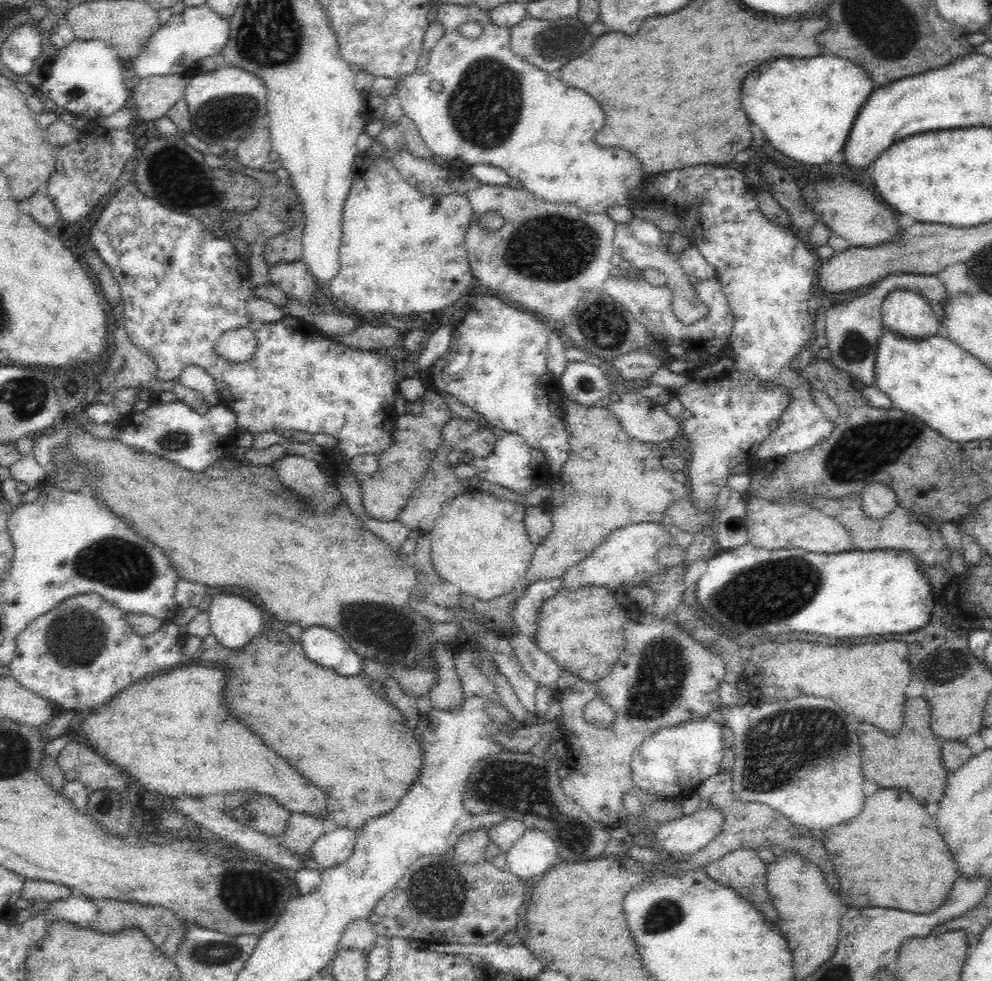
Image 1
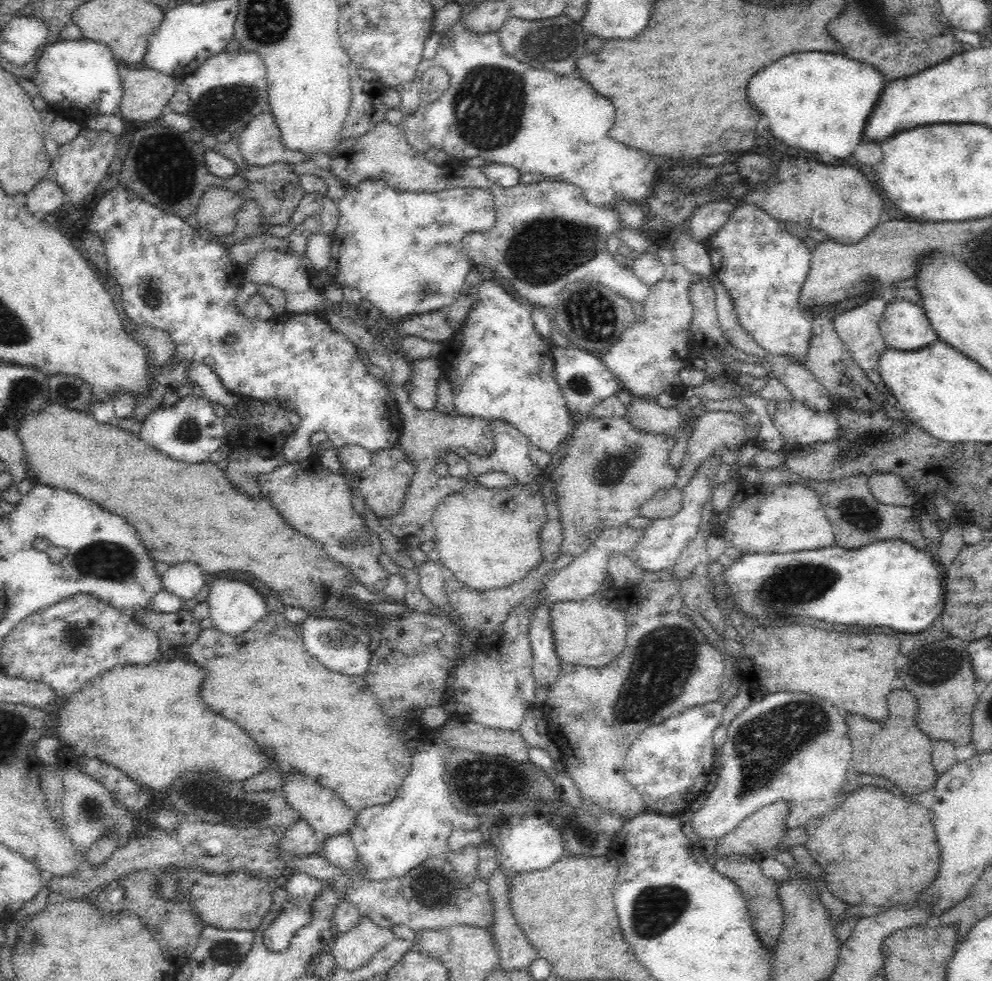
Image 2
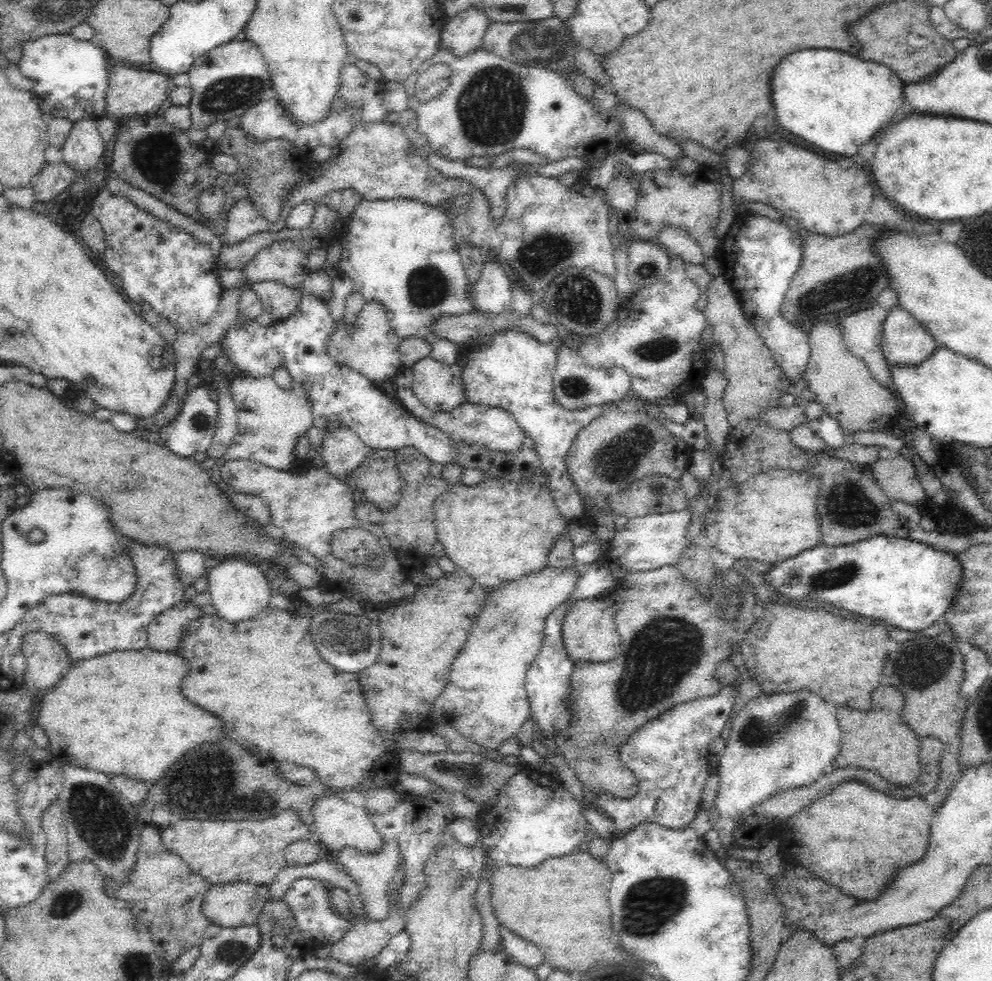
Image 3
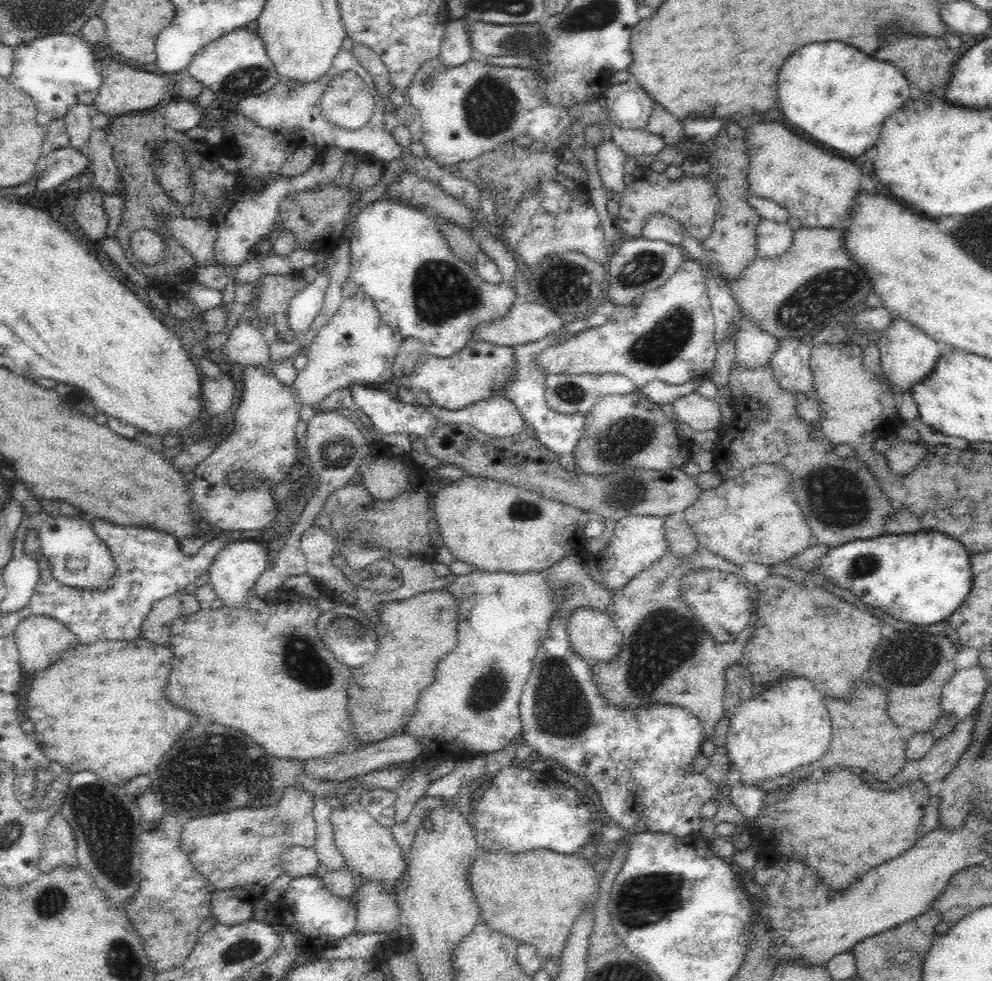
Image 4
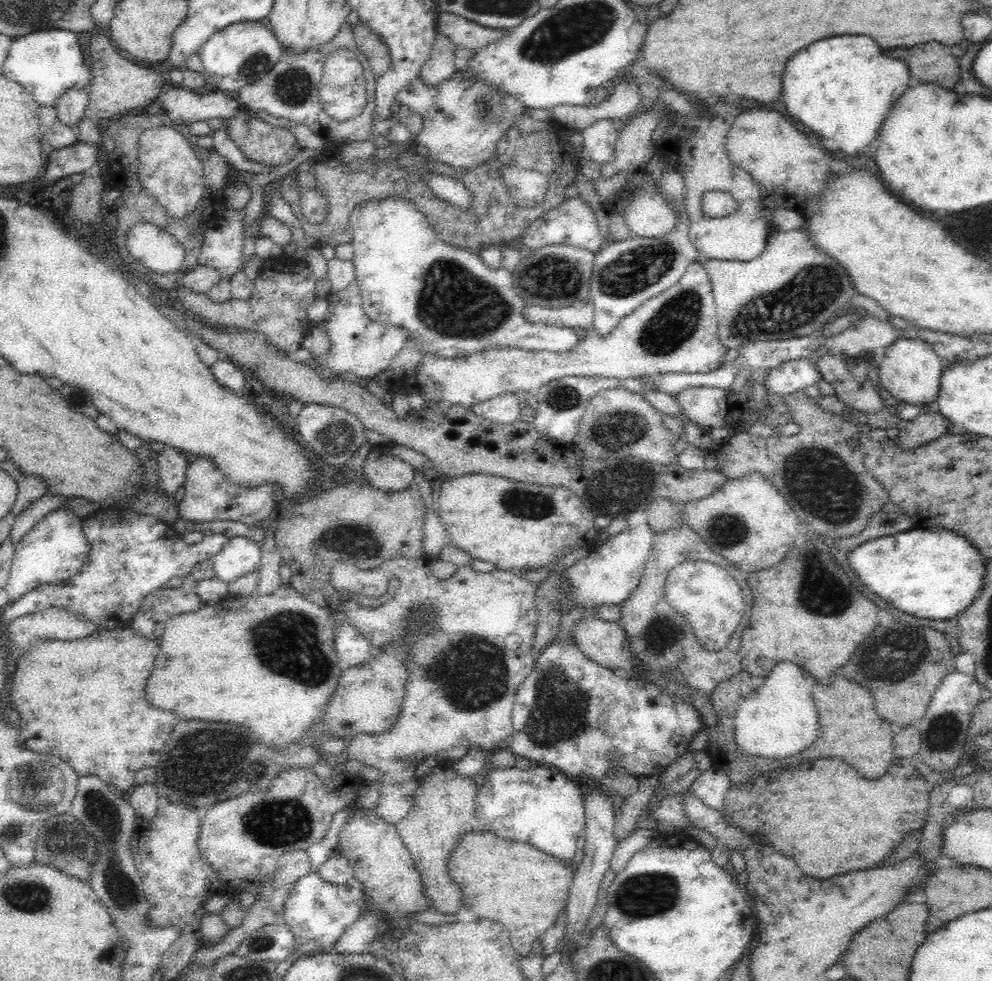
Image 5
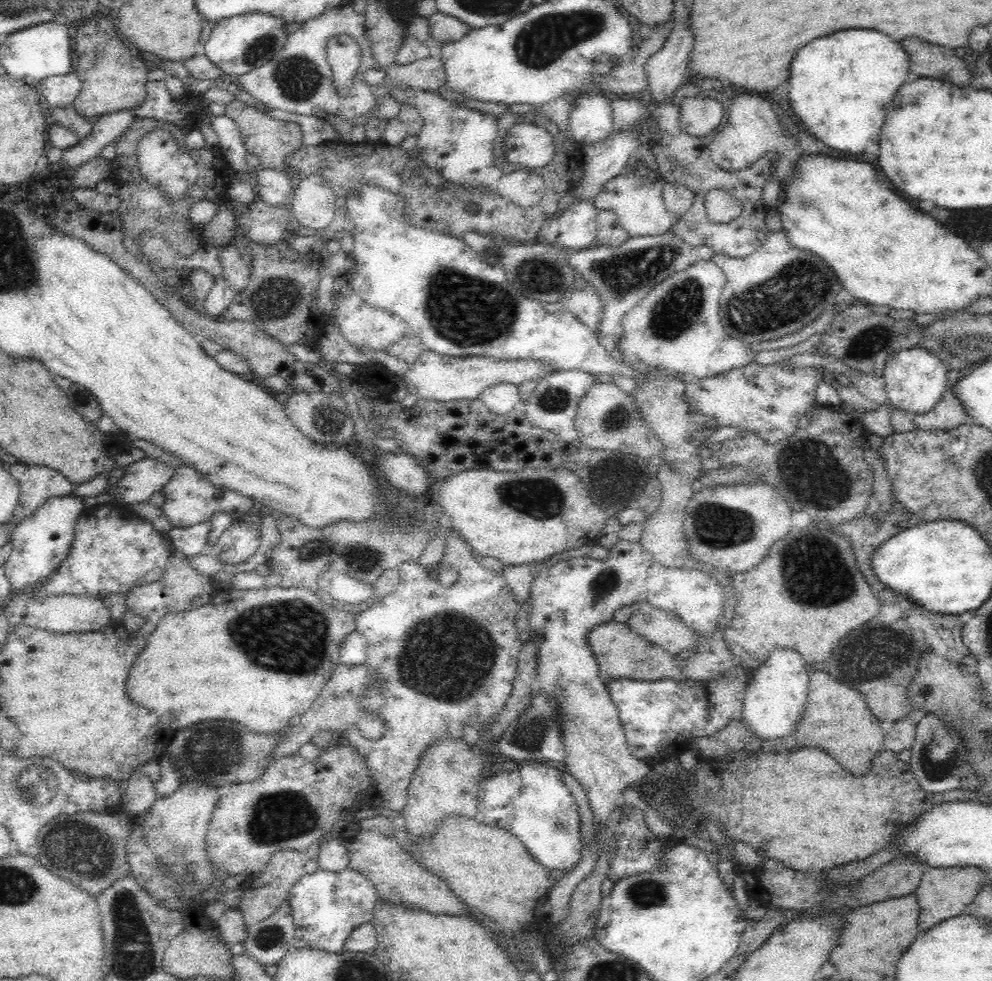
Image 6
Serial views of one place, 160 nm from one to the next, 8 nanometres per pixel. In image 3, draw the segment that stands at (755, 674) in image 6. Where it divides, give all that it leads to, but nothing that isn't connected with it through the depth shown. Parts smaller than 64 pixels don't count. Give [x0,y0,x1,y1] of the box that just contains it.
[708,690,840,850]

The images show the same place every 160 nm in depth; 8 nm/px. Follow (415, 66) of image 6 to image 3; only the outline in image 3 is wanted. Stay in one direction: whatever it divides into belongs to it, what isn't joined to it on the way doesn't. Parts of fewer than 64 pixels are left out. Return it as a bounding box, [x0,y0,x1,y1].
[441,7,492,57]

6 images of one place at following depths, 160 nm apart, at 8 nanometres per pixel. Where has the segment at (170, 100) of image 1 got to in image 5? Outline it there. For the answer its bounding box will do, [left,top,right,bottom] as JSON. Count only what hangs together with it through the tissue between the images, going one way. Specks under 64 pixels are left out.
[85,30,168,120]

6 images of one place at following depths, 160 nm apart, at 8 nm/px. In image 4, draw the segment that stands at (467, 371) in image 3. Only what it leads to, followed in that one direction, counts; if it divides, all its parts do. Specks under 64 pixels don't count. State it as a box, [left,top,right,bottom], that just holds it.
[496,320,586,472]

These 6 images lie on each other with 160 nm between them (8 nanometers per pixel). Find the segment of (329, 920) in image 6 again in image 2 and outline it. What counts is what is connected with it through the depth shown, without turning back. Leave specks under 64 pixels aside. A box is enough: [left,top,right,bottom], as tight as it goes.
[263,872,325,952]

